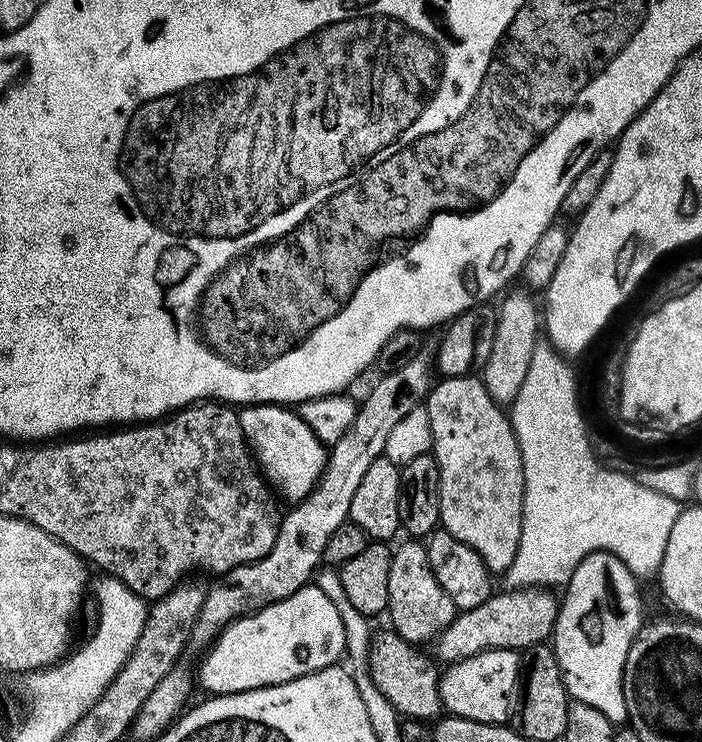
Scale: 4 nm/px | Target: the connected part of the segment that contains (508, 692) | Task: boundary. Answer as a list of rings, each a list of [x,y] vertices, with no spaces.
[[[491,648],[470,658],[462,658],[458,662],[447,665],[439,673],[439,682],[445,713],[470,718],[474,722],[507,725],[511,721],[508,719],[513,719],[516,698],[520,690],[520,652],[515,648]]]

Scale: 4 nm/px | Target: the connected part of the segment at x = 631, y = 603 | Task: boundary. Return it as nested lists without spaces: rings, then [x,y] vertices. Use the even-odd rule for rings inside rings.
[[[591,552],[564,586],[553,628],[552,649],[569,697],[601,711],[614,726],[623,725],[628,719],[626,654],[644,625],[638,584],[637,577],[616,555]]]

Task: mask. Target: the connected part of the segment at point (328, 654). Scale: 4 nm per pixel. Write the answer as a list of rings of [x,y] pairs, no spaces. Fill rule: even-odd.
[[[305,586],[289,597],[267,604],[225,625],[204,653],[198,684],[208,691],[205,693],[226,696],[229,692],[249,692],[255,688],[285,684],[299,676],[331,668],[345,655],[342,619],[320,588]]]

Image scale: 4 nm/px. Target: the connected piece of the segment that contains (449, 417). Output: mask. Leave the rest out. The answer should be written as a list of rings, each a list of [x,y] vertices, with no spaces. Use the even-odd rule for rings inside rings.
[[[479,375],[445,376],[433,383],[426,409],[432,439],[430,455],[435,463],[440,493],[439,527],[466,542],[482,558],[489,573],[507,573],[517,553],[524,517],[524,467],[522,450],[505,409],[492,401]]]

